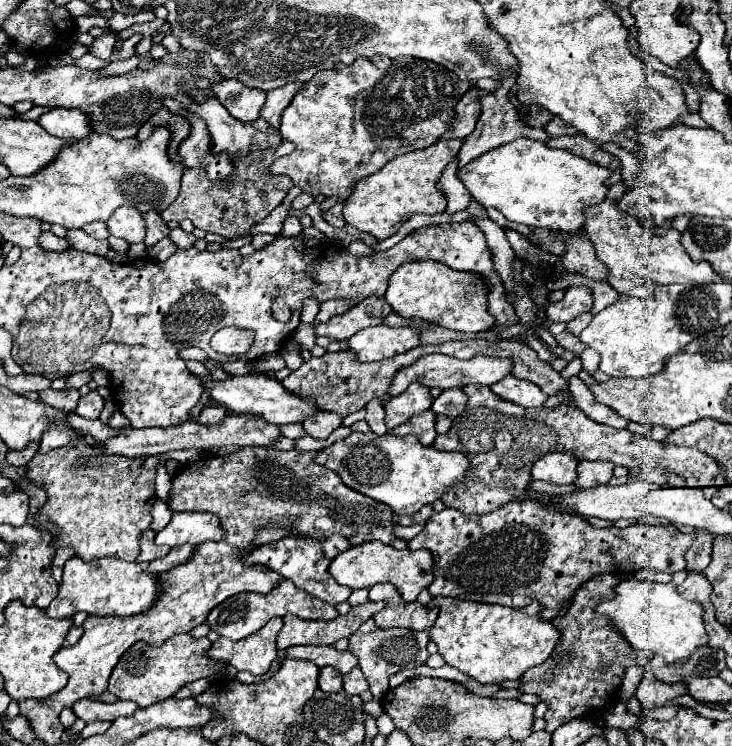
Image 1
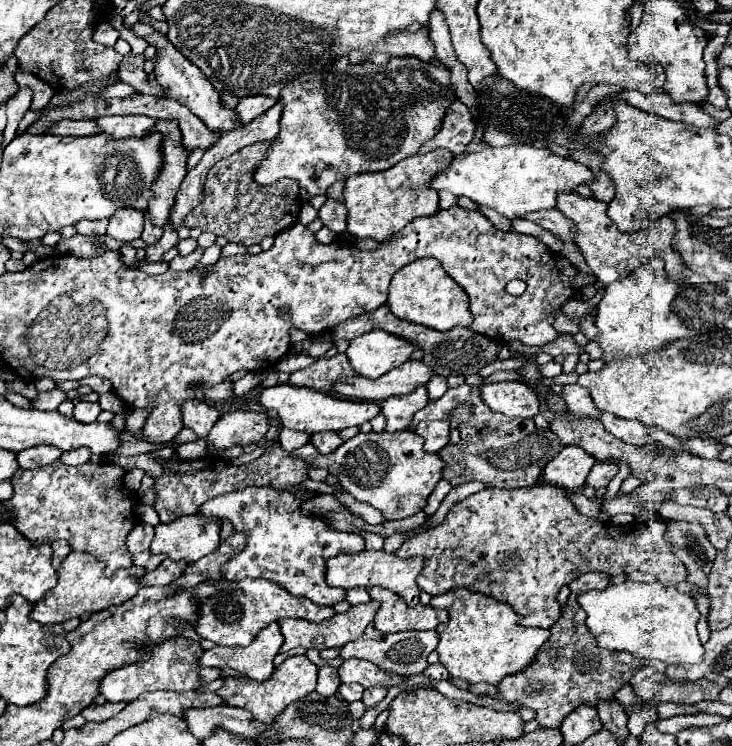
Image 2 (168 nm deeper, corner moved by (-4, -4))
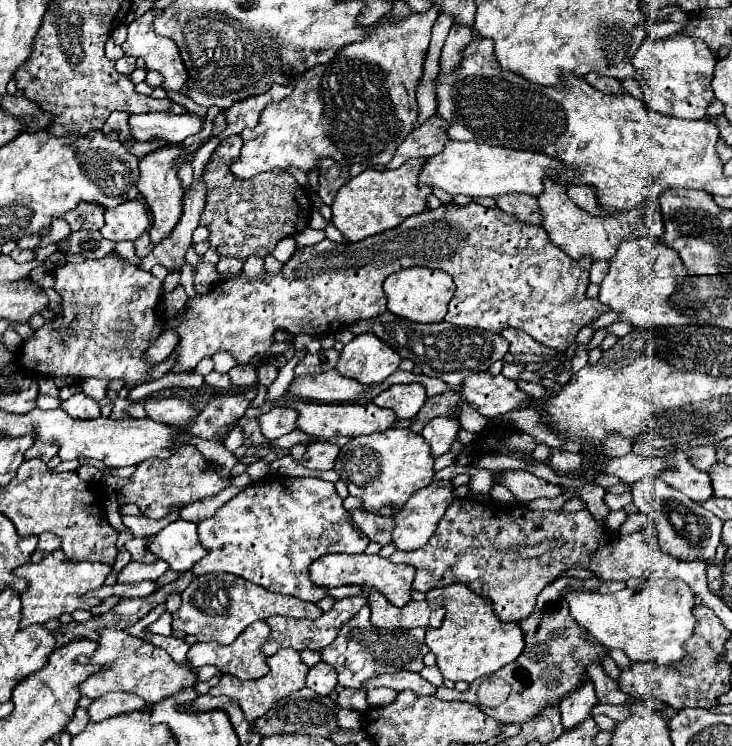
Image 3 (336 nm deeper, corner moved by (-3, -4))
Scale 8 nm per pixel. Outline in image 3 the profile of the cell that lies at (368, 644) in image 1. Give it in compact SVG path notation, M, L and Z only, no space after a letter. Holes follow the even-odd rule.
M364 606L354 620L346 622L342 630L338 632L338 638L334 644L322 648L322 662L330 664L338 672L338 682L346 688L356 688L362 690L362 682L366 678L372 678L376 674L386 674L386 672L398 672L398 670L408 670L408 672L422 672L424 662L422 658L430 652L424 640L426 628L396 628L396 630L384 630L384 628L374 628L370 624L368 616L368 606Z

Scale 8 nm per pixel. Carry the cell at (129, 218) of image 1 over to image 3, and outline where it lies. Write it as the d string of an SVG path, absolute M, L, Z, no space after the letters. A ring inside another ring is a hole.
M138 200L124 202L114 210L106 210L104 218L106 224L100 228L100 234L114 242L136 240L150 226L146 206Z

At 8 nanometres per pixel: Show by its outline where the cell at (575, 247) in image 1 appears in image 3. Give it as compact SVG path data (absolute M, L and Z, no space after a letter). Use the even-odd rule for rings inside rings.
M510 194L510 196L502 196L496 200L498 208L502 208L506 214L516 216L516 220L524 222L524 224L542 224L542 212L538 206L536 198L524 196L524 194Z

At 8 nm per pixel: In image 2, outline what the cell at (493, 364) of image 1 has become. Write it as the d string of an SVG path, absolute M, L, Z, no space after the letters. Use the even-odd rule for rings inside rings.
M409 360L405 364L401 364L399 368L393 368L389 370L387 374L383 374L381 378L377 380L367 380L367 378L361 378L361 376L351 376L351 378L341 378L333 384L333 394L337 392L339 396L347 398L347 400L361 400L361 402L383 402L387 400L389 396L397 396L397 394L409 394L413 392L417 386L425 386L431 378L431 370L421 362L421 360Z

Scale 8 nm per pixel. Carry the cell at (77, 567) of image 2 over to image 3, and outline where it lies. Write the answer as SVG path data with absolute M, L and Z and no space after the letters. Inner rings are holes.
M62 550L48 554L40 564L26 564L16 570L18 576L28 580L28 590L20 594L22 598L22 628L32 624L44 624L48 620L60 618L62 614L72 614L74 610L92 610L102 602L98 598L86 598L86 592L104 586L104 580L112 574L112 566L102 562L72 562Z

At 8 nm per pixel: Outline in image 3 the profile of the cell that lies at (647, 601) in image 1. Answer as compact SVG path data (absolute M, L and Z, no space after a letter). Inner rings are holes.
M630 578L626 587L614 594L568 592L572 618L584 626L608 650L622 650L632 662L658 660L672 664L684 658L684 644L694 630L694 592L682 580Z

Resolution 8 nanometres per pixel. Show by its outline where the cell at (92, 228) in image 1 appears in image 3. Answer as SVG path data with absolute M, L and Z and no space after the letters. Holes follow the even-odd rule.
M76 206L74 210L70 210L70 214L66 214L64 218L70 228L76 230L100 230L104 226L104 210L102 206Z

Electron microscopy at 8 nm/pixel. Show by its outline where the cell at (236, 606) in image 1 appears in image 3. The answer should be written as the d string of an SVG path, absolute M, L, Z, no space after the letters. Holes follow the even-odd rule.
M206 574L196 576L194 582L182 592L182 606L178 608L176 616L172 616L172 628L182 630L190 636L194 636L198 642L220 642L220 644L232 644L238 634L242 634L250 624L256 620L268 620L270 616L296 616L296 618L320 618L324 612L314 602L304 602L294 596L284 596L270 592L258 584L252 584L244 578L236 578L234 574Z

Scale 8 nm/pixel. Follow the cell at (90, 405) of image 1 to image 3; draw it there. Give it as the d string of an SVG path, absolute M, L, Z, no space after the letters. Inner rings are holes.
M82 392L64 400L62 410L66 410L72 418L82 418L82 420L90 420L90 418L98 418L100 416L100 406L96 400L84 396Z

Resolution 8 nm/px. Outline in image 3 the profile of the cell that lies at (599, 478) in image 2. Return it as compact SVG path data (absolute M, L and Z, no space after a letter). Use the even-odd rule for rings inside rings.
M630 452L622 458L610 460L602 474L610 474L620 478L622 482L634 484L648 474L658 474L658 470L662 470L662 466L668 466L668 464L670 464L670 458L642 458Z

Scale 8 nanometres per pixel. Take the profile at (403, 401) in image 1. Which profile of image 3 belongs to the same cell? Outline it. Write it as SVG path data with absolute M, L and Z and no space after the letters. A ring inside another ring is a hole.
M414 382L414 384L394 384L382 394L378 394L372 402L378 404L380 408L394 410L396 418L408 420L408 418L414 418L414 414L418 414L426 398L428 396L426 396L424 386Z

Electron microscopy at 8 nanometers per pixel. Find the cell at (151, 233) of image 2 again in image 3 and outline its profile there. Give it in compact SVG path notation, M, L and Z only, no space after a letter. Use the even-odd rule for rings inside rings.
M144 232L140 238L136 238L136 240L134 240L134 246L136 246L136 254L138 254L140 258L144 258L146 254L150 254L152 248L154 248L154 244L152 244L150 238L148 238L148 232Z

